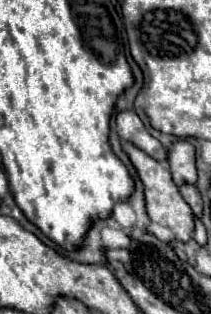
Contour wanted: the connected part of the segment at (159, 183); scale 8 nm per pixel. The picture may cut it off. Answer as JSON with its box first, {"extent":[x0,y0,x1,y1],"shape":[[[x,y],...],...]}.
{"extent":[122,142,194,242],"shape":[[[124,142],[122,148],[126,150],[126,154],[130,156],[132,164],[136,166],[138,170],[138,176],[144,184],[144,196],[146,196],[146,210],[148,210],[148,216],[152,222],[160,224],[160,226],[166,226],[174,232],[176,240],[178,242],[188,242],[192,238],[192,232],[194,232],[194,212],[190,210],[190,206],[184,202],[182,194],[178,192],[174,180],[170,178],[170,170],[166,170],[164,164],[160,164],[158,160],[154,160],[152,156],[148,156],[146,152],[142,152],[140,148],[136,148],[134,144],[130,142]]]}

